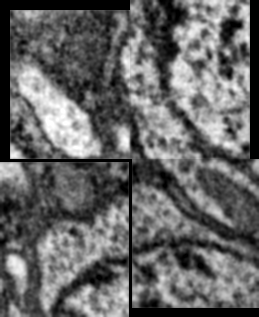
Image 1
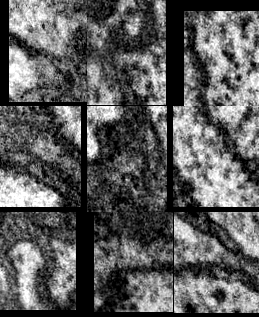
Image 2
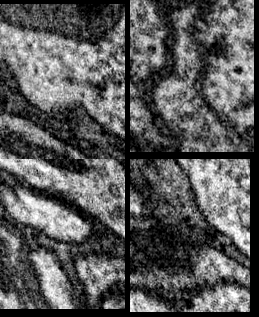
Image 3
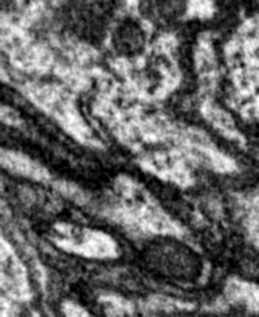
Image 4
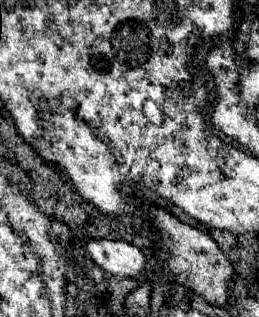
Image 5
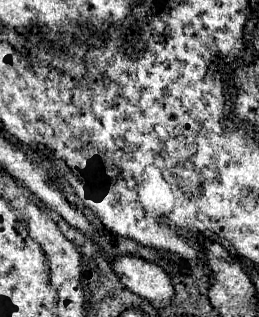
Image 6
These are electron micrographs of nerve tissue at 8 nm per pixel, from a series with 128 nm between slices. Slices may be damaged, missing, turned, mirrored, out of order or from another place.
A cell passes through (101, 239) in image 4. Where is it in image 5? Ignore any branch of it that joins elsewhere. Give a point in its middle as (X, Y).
(119, 259)

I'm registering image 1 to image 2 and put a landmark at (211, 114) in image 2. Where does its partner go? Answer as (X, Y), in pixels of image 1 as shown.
(202, 119)

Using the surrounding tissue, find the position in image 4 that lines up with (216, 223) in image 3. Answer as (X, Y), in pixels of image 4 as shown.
(226, 228)

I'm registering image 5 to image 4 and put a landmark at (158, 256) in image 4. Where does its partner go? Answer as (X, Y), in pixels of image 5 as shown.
(158, 256)

